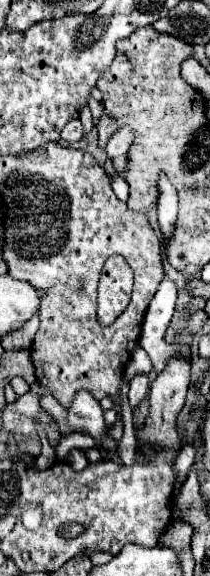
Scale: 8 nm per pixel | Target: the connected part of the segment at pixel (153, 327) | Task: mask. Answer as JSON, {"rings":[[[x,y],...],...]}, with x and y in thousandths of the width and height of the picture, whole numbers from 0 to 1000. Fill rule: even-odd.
{"rings":[[[776,477],[748,509],[729,512],[710,536],[690,543],[681,557],[681,578],[662,599],[700,609],[700,616],[729,627],[729,644],[767,648],[795,634],[795,623],[829,618],[910,623],[905,601],[881,595],[805,597],[786,595],[786,571],[814,561],[824,540],[833,540],[833,523],[843,523],[843,498],[833,491]]]}

